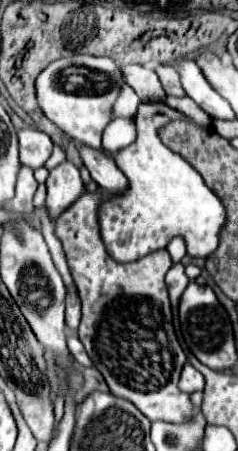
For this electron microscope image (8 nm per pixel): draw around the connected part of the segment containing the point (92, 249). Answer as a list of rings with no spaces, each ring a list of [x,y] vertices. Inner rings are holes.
[[[85,192],[55,222],[55,234],[61,238],[83,304],[79,340],[115,396],[133,402],[151,422],[185,422],[193,416],[193,404],[189,394],[177,388],[185,352],[173,332],[165,286],[165,274],[173,266],[171,256],[167,250],[157,250],[137,260],[137,266],[117,264],[105,252],[99,234],[97,206],[101,200],[99,192]]]

